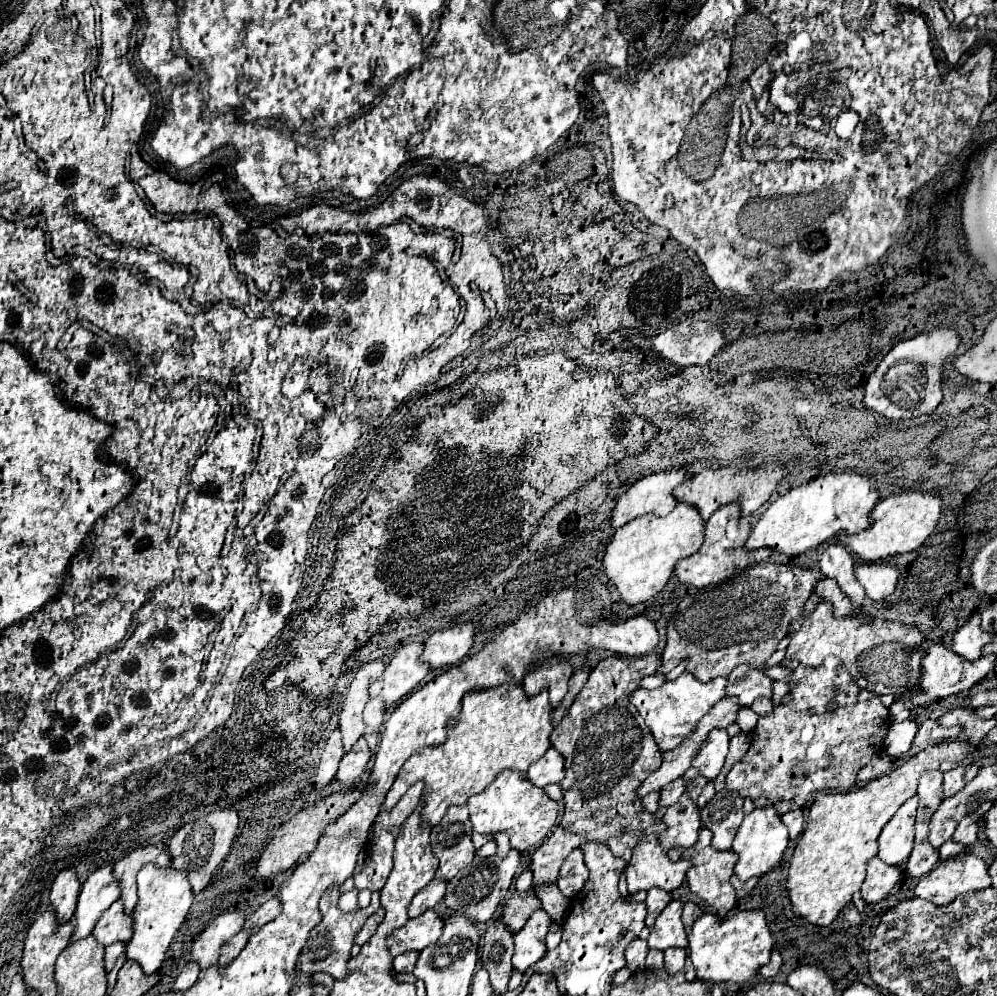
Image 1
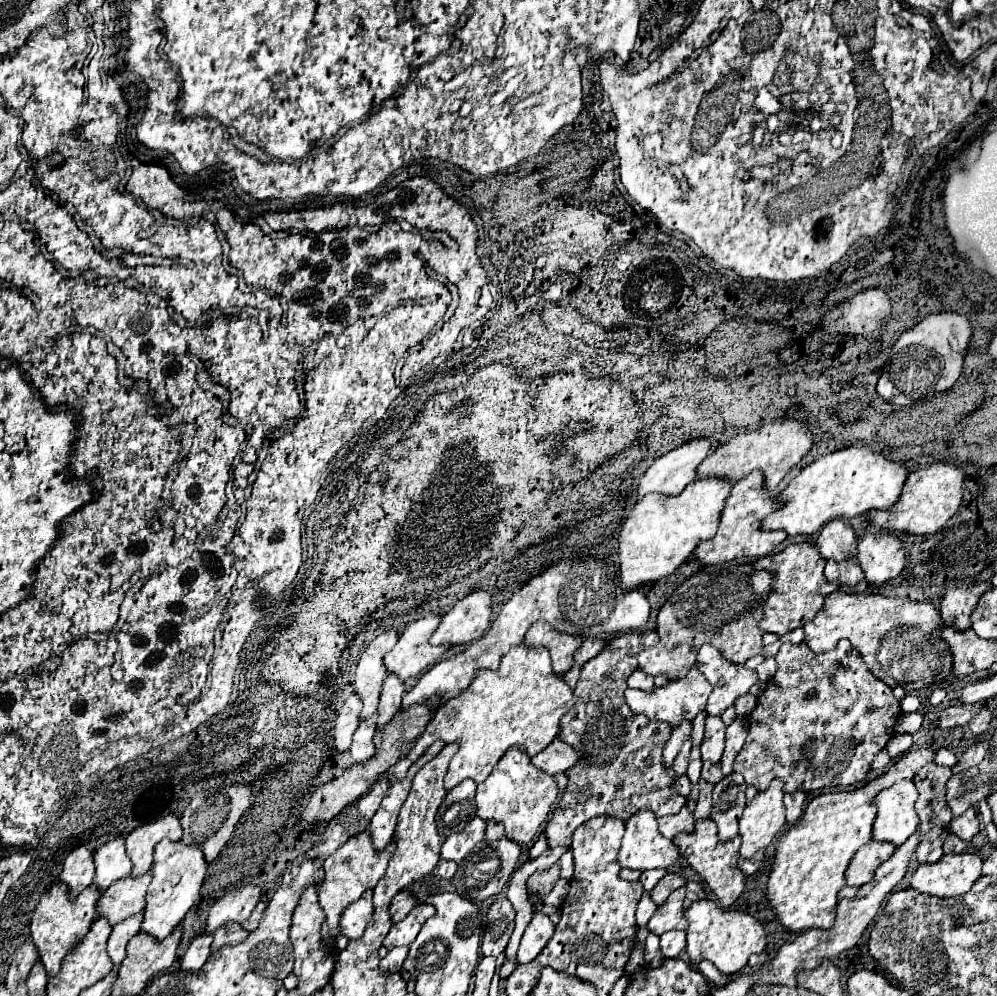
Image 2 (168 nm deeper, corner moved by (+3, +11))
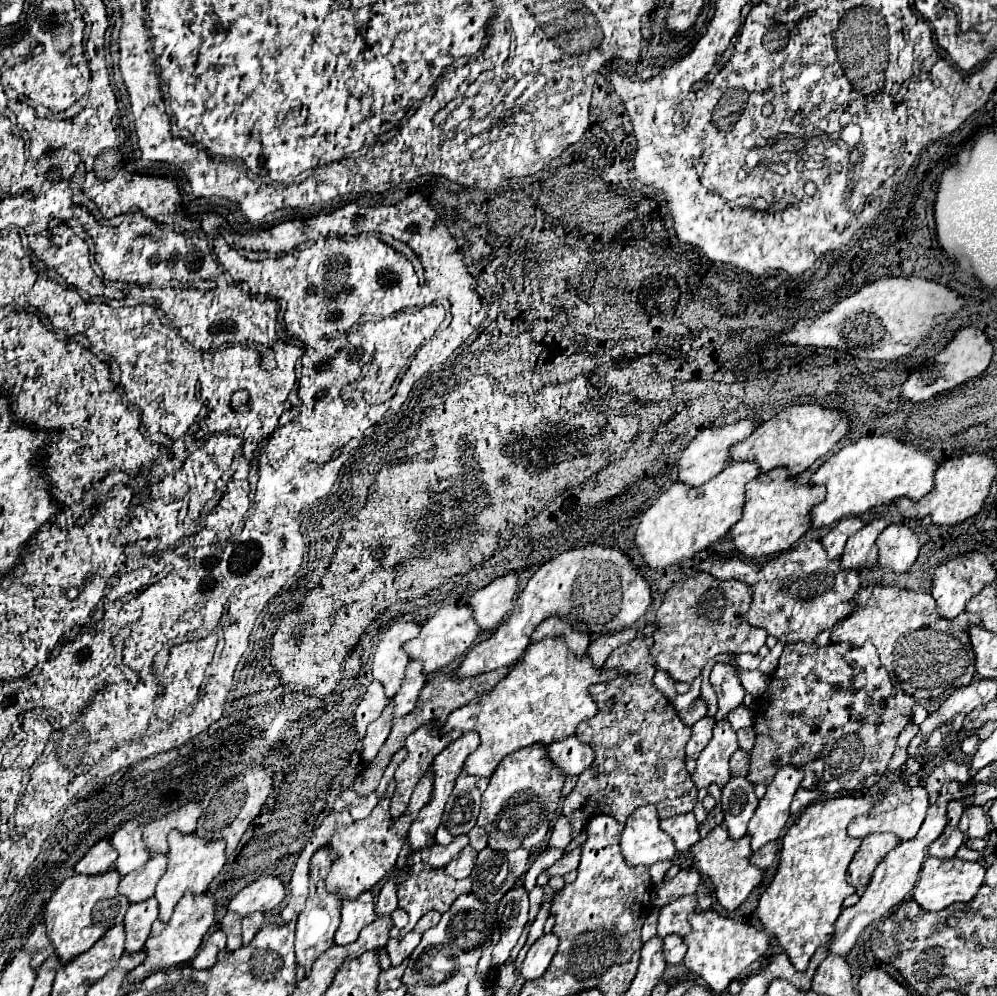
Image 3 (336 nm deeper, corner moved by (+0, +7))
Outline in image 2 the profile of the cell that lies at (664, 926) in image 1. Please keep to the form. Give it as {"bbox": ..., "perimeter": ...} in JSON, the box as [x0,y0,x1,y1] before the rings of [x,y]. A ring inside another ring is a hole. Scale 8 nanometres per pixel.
{"bbox":[647,888,689,936],"perimeter":[[[685,888],[675,890],[665,900],[665,904],[657,906],[647,928],[657,936],[661,936],[663,932],[669,932],[669,930],[687,930],[689,924],[683,916],[683,900],[685,900]]]}

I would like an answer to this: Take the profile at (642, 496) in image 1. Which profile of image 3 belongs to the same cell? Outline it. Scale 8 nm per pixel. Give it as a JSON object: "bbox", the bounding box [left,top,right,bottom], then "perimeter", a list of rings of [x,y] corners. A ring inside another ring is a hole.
{"bbox":[678,418,760,486],"perimeter":[[[744,418],[736,424],[700,430],[698,436],[690,442],[690,446],[682,452],[682,456],[678,460],[678,480],[686,482],[690,486],[700,486],[700,484],[708,482],[710,478],[714,478],[716,474],[720,474],[726,468],[726,464],[730,462],[730,446],[748,438],[758,428],[758,424],[760,422],[756,422],[754,418]]]}

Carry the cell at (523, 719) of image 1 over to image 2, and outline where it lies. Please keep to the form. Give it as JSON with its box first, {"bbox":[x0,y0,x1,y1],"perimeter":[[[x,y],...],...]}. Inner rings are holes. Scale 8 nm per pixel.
{"bbox":[389,646,575,792],"perimeter":[[[515,646],[501,658],[497,670],[475,672],[469,688],[435,712],[425,734],[415,742],[415,748],[389,770],[389,780],[399,782],[417,760],[417,754],[423,754],[423,748],[435,740],[443,740],[445,744],[459,744],[445,776],[445,790],[449,792],[465,778],[479,784],[509,748],[523,748],[527,756],[535,756],[547,748],[559,732],[561,716],[569,712],[575,702],[573,690],[553,672],[547,648]]]}

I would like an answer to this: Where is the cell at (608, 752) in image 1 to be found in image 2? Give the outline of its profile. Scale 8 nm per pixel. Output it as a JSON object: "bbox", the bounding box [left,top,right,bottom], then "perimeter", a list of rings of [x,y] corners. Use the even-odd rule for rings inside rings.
{"bbox":[545,632,685,848],"perimeter":[[[657,632],[623,634],[583,664],[573,690],[579,700],[563,716],[559,730],[559,738],[579,752],[579,764],[565,772],[569,782],[563,790],[561,804],[553,810],[553,816],[547,822],[545,836],[549,848],[561,844],[569,846],[575,828],[593,816],[615,816],[627,822],[641,808],[651,808],[655,816],[665,816],[677,814],[685,804],[685,798],[671,790],[675,772],[665,770],[661,760],[661,750],[673,728],[667,722],[653,722],[633,714],[625,702],[627,678],[637,670],[637,654],[655,646],[657,640]]]}

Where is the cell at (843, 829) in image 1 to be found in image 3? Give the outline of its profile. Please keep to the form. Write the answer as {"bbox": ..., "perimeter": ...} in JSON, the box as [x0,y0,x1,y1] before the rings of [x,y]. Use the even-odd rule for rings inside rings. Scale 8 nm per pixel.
{"bbox":[756,794,880,970],"perimeter":[[[880,794],[862,798],[844,796],[810,804],[788,828],[782,840],[780,866],[772,884],[762,894],[756,914],[762,926],[772,932],[798,970],[806,970],[818,946],[826,944],[834,934],[834,922],[842,912],[844,898],[856,892],[844,878],[852,856],[860,848],[860,840],[850,838],[846,828],[852,818],[864,814],[880,800]]]}

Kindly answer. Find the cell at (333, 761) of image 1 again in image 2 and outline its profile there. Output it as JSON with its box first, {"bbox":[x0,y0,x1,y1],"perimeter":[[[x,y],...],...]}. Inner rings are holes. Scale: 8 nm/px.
{"bbox":[333,694,363,753],"perimeter":[[[355,694],[355,696],[351,696],[351,698],[345,702],[343,710],[339,712],[339,718],[337,718],[333,730],[334,748],[338,752],[342,753],[349,749],[353,733],[359,726],[359,716],[362,707],[363,704],[360,696]],[[359,704],[361,704],[361,708],[359,708]]]}

